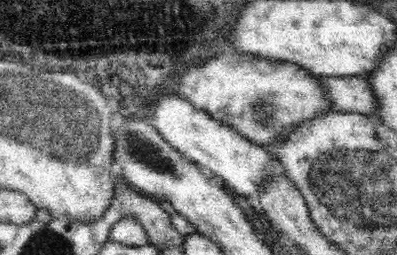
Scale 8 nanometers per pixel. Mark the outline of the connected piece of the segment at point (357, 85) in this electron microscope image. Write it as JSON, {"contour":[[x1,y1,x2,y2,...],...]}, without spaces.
{"contour":[[358,76,350,77,316,77,316,83,322,87,322,93,326,95,326,101,330,110,338,113,372,114,376,107,374,91,366,79]]}

